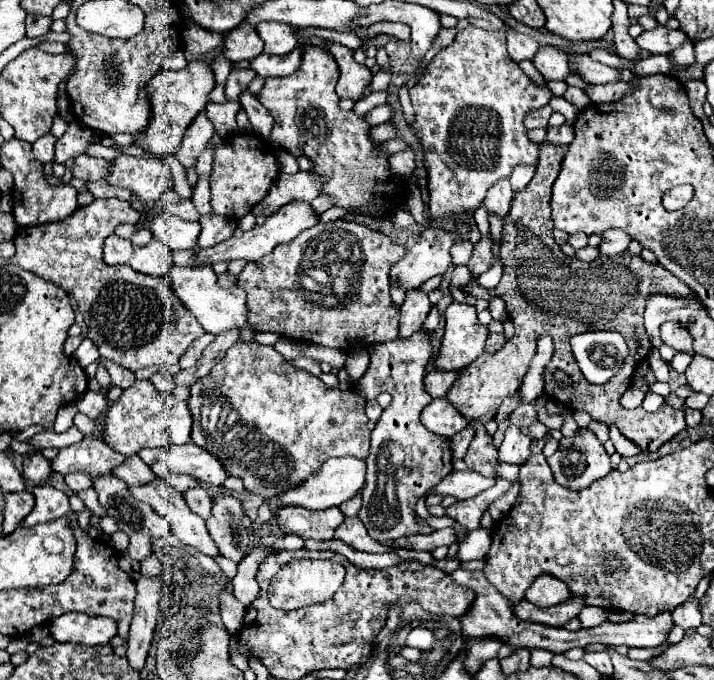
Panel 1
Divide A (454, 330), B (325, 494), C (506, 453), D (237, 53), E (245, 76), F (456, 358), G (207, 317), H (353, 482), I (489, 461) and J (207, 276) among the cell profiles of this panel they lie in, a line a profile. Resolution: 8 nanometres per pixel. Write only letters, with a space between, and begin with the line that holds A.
A F
B H
C
D
E
G J
I

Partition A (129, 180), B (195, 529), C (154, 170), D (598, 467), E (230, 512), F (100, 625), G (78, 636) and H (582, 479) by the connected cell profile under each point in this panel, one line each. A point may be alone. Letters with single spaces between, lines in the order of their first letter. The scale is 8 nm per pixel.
A C
B
D H
E
F G

